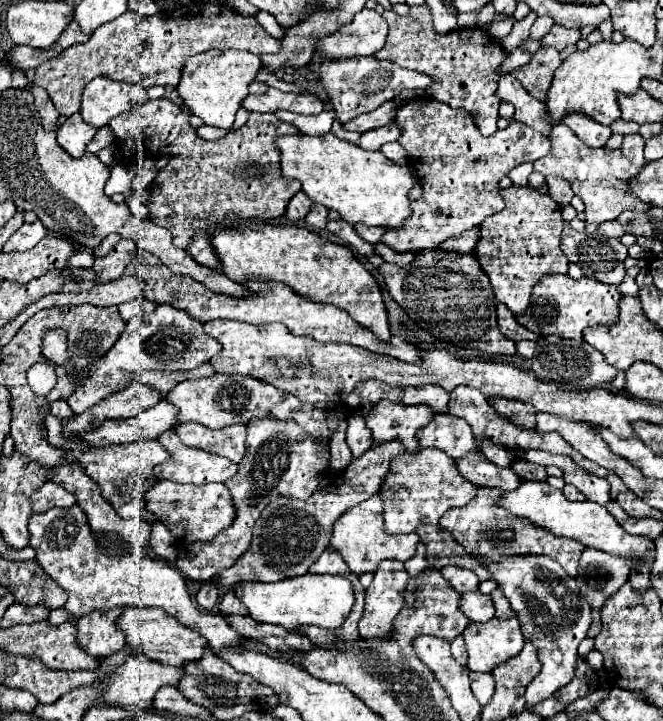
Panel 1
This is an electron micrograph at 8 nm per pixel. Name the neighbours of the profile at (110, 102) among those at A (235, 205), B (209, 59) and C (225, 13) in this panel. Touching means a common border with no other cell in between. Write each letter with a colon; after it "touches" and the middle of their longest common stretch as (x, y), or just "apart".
A: touches (126, 111)
B: apart
C: touches (109, 78)

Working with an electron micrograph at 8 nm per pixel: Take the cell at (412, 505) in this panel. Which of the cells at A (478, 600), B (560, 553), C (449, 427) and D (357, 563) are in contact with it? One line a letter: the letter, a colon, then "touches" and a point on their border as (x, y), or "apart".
A: apart
B: touches (458, 506)
C: touches (441, 450)
D: touches (384, 522)

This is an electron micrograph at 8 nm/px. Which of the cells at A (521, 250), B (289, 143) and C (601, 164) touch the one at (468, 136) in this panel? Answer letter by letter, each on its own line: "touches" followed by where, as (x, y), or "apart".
A: touches (496, 212)
B: touches (404, 222)
C: touches (546, 154)

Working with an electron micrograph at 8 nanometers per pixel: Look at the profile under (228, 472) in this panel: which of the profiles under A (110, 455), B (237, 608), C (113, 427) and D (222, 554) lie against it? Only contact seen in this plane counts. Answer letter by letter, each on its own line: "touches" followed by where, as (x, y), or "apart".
A: touches (162, 462)
B: apart
C: touches (165, 432)
D: touches (233, 475)

